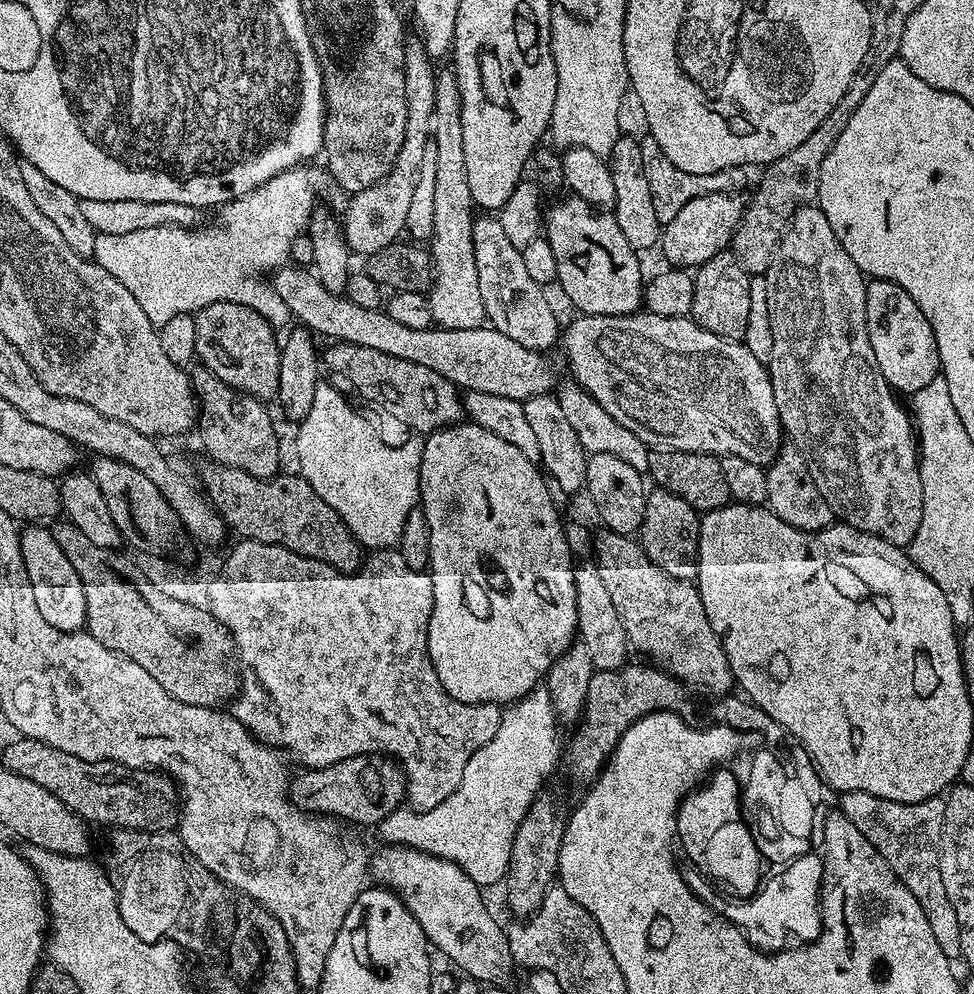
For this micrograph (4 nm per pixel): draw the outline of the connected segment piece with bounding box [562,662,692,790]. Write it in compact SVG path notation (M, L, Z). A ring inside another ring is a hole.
M629 663L618 669L606 669L604 671L595 671L593 677L590 678L589 692L586 694L584 711L582 719L579 721L576 733L572 736L572 745L567 745L566 751L562 756L562 768L564 764L564 772L568 775L568 780L572 784L577 784L580 790L587 789L596 777L599 776L608 758L616 748L616 743L622 738L622 734L626 734L626 730L634 722L638 722L642 717L649 716L651 712L675 712L679 713L680 708L688 708L692 704L692 696L689 685L685 681L671 676L663 668L653 666L651 663L644 664Z

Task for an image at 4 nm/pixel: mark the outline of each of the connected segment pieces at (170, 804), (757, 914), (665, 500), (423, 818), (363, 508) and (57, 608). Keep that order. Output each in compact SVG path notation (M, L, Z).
M20 740L7 746L2 753L2 762L14 774L38 782L54 794L71 812L77 812L86 822L109 824L109 829L129 828L131 832L166 832L175 829L178 824L178 789L171 776L146 768L128 768L124 764L115 764L109 760L87 760L66 754L66 750L56 750L46 746L46 742Z
M814 855L800 856L783 865L777 871L780 873L769 875L754 895L722 908L722 915L760 951L782 952L797 942L816 940L820 936L820 883L824 877L824 861Z
M659 486L653 487L646 495L646 510L638 533L644 553L666 574L679 580L695 581L696 555L700 541L700 516L696 509L680 498L678 494Z
M537 686L532 689L528 695L523 696L521 700L515 701L503 709L500 713L500 721L498 722L498 734L494 734L494 738L490 742L486 742L486 746L482 746L482 750L478 750L474 754L474 758L470 758L470 762L466 762L466 770L462 770L462 782L458 782L458 790L454 790L454 794L450 794L450 798L446 798L446 802L438 802L438 806L434 806L425 812L418 812L411 806L401 806L395 808L389 816L378 825L378 832L384 839L385 845L389 844L405 844L408 848L417 848L431 856L437 856L443 860L454 862L462 869L474 883L487 886L487 884L499 885L503 881L504 876L508 872L510 866L510 846L514 846L514 834L518 834L518 826L522 822L522 818L526 818L528 807L534 803L536 797L541 795L544 779L552 772L552 767L557 767L558 761L562 756L562 744L560 748L560 728L557 714L554 706L551 704L551 694L544 686Z
M322 382L314 390L310 414L299 421L296 432L296 460L300 463L299 475L314 486L314 494L333 508L346 522L361 545L368 550L396 548L402 538L403 526L410 514L420 504L420 463L424 446L407 444L399 452L388 452L377 443L376 436L365 423L366 415L359 412L334 385Z
M28 526L20 533L20 549L22 562L26 562L26 574L30 578L30 586L34 586L34 602L38 602L38 610L50 626L58 626L58 630L79 632L86 624L86 594L82 594L82 582L70 566L70 558L62 554L62 546L58 546L55 535L44 526Z

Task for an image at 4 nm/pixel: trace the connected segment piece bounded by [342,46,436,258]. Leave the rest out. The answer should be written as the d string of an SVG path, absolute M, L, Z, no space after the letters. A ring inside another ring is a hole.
M412 46L404 49L404 73L406 74L406 102L408 103L408 121L406 122L406 134L403 138L402 150L398 152L398 158L395 159L394 166L388 170L386 175L379 182L370 187L362 189L351 195L351 200L346 208L344 218L342 216L342 229L344 240L351 253L355 255L362 254L361 257L368 257L378 250L395 243L399 236L405 231L409 218L411 199L414 198L415 187L421 181L421 170L425 158L428 155L428 149L432 138L432 111L434 110L434 86L436 78L434 75L433 61L430 59L423 47Z

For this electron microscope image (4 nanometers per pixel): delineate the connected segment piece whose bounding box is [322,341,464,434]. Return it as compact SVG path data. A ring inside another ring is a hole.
M344 341L331 343L328 347L322 354L322 362L327 369L329 367L344 378L366 401L380 407L377 409L405 422L411 429L427 434L463 419L460 390L430 367Z

